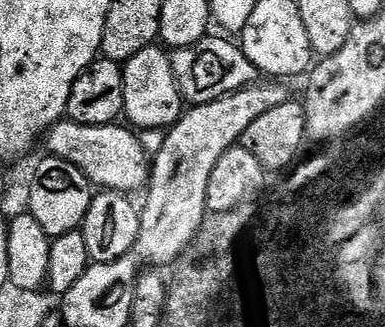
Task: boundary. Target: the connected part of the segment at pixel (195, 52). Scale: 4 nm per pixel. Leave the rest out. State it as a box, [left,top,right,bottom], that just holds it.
[171,35,259,106]

